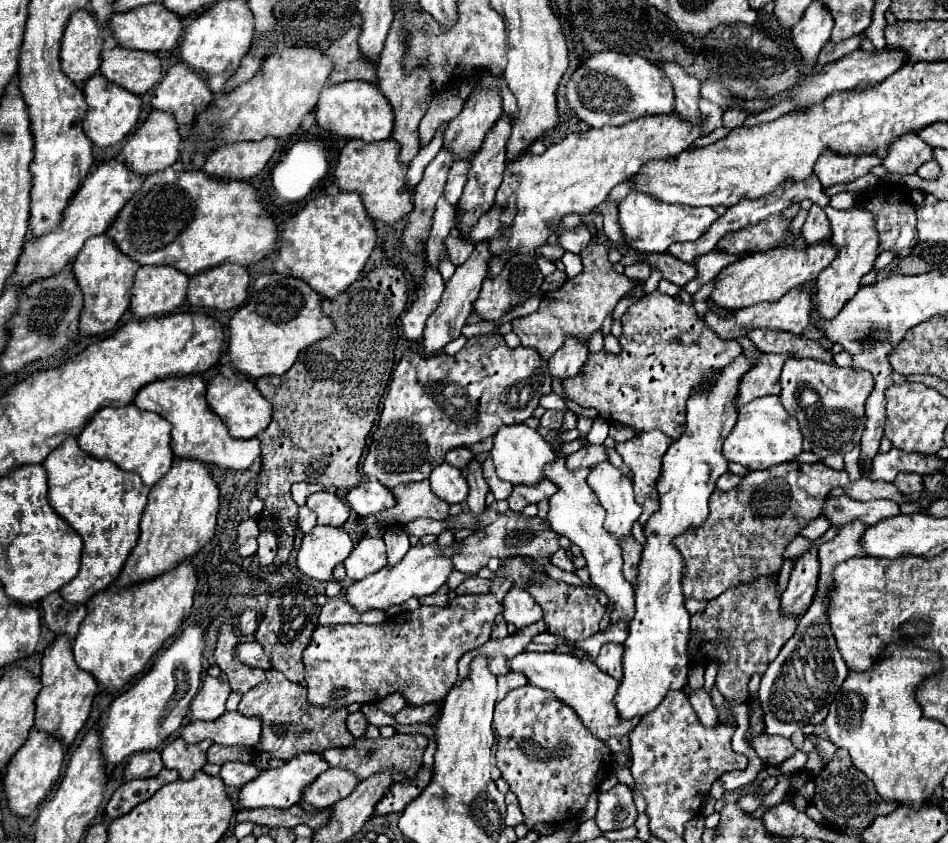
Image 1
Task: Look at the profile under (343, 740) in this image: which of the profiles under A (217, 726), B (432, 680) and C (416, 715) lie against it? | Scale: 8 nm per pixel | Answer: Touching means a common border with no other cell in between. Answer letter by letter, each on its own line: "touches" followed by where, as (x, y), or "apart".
A: touches (261, 724)
B: touches (317, 704)
C: apart

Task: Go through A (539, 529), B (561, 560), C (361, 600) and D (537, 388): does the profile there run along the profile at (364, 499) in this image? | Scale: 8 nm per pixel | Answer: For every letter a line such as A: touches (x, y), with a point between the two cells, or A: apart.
A: apart
B: apart
C: apart
D: touches (379, 482)

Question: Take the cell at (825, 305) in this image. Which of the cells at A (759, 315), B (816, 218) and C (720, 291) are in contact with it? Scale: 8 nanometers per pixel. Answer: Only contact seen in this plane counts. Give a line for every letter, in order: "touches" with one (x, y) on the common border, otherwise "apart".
A: touches (813, 302)
B: touches (829, 222)
C: touches (831, 262)

